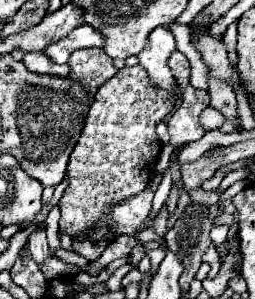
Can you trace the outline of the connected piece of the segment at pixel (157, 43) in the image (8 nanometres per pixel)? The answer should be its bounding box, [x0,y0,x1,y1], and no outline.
[137,27,177,89]

